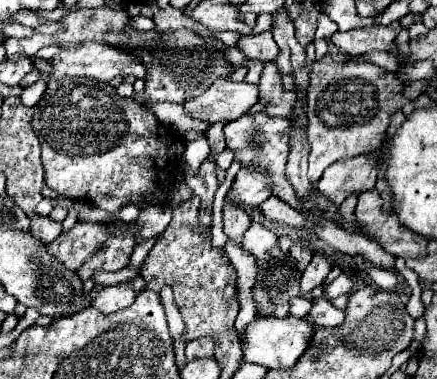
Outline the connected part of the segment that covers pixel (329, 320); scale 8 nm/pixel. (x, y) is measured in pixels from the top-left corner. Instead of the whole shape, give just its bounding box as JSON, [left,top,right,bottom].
[307,298,345,328]

